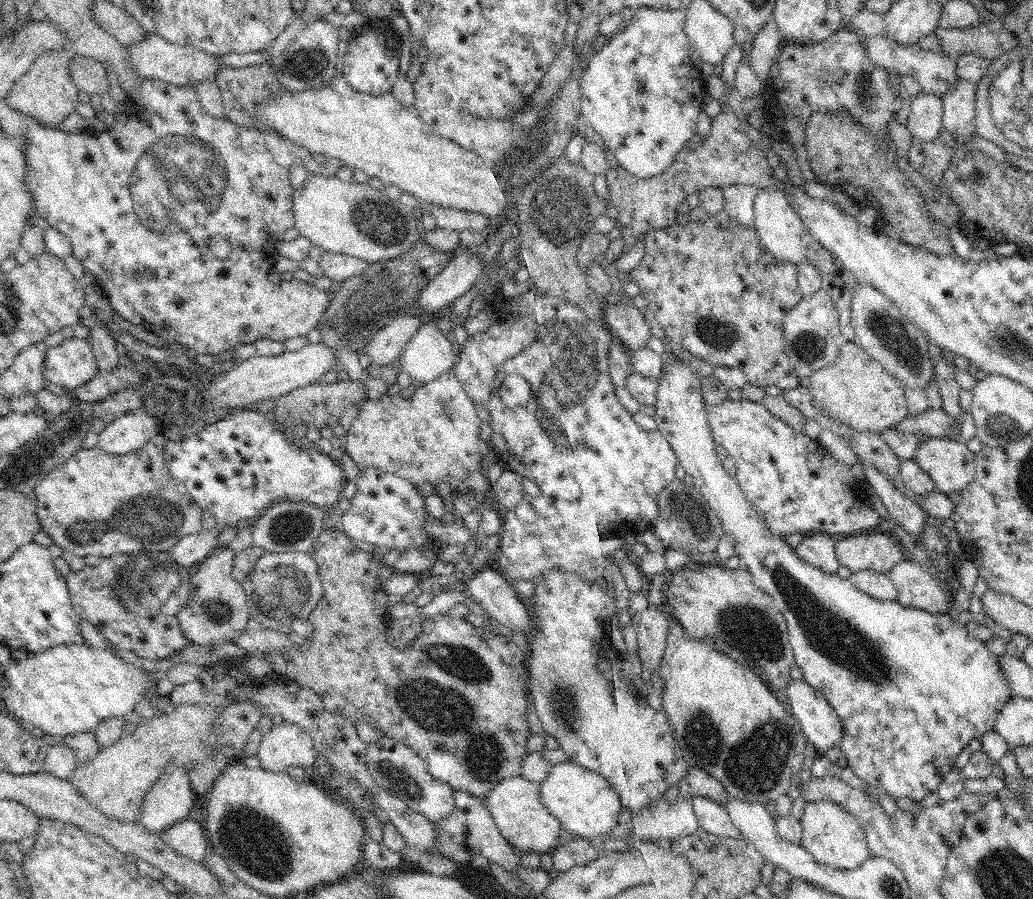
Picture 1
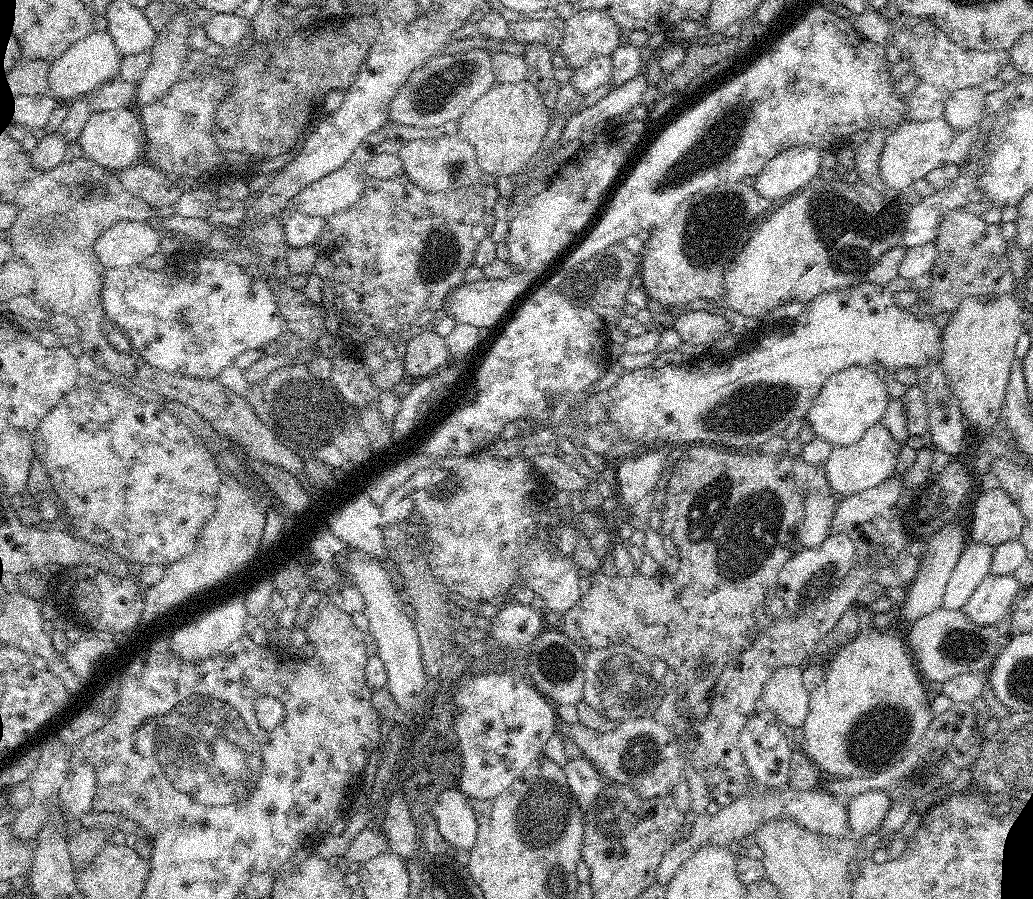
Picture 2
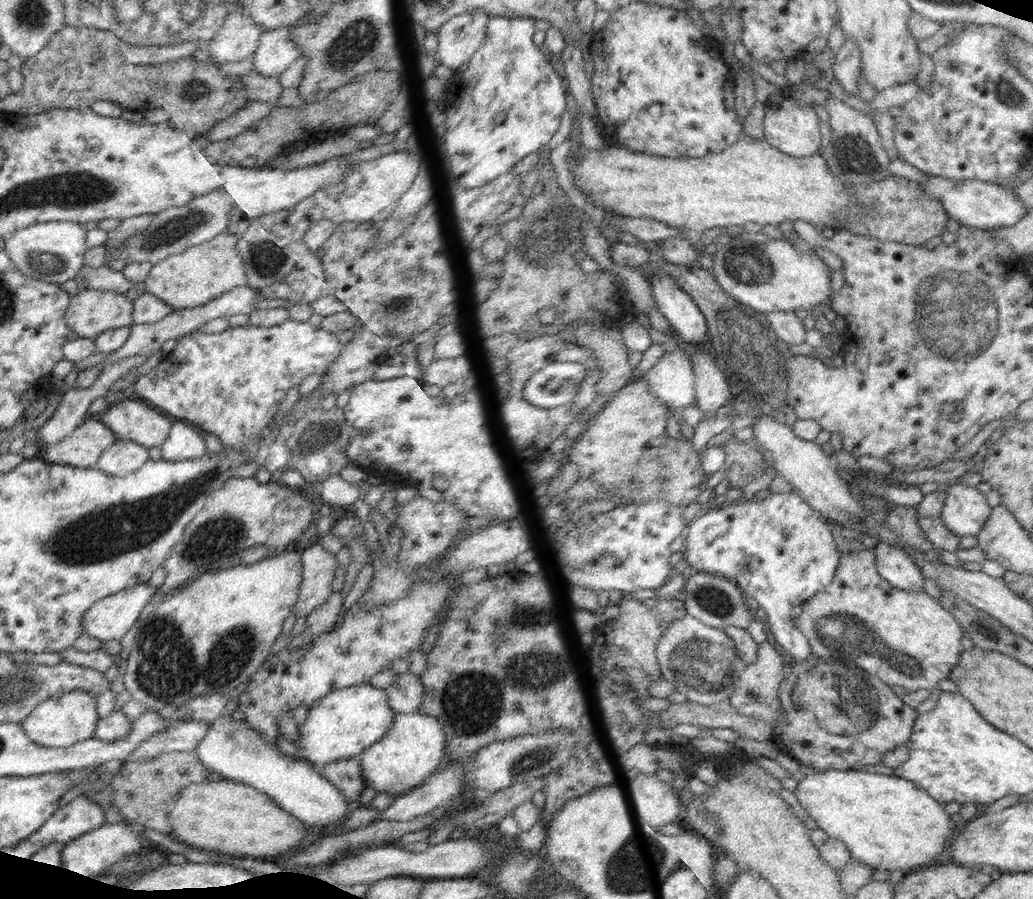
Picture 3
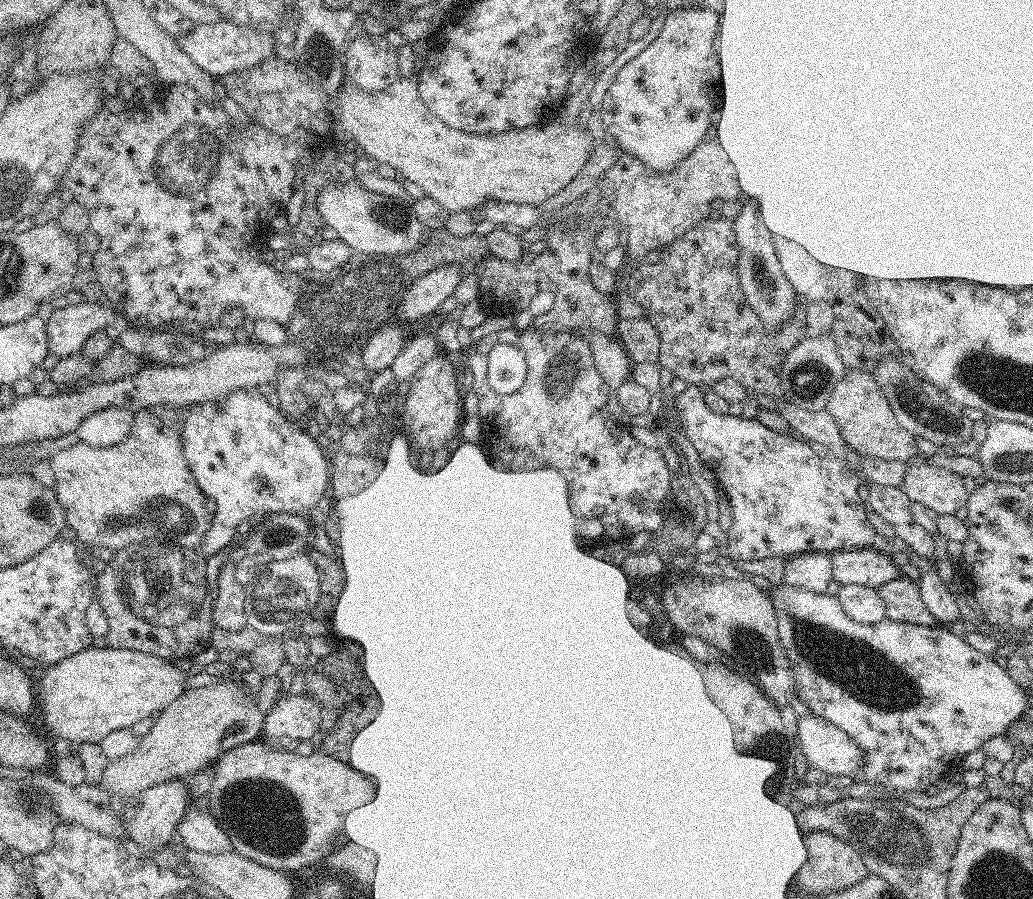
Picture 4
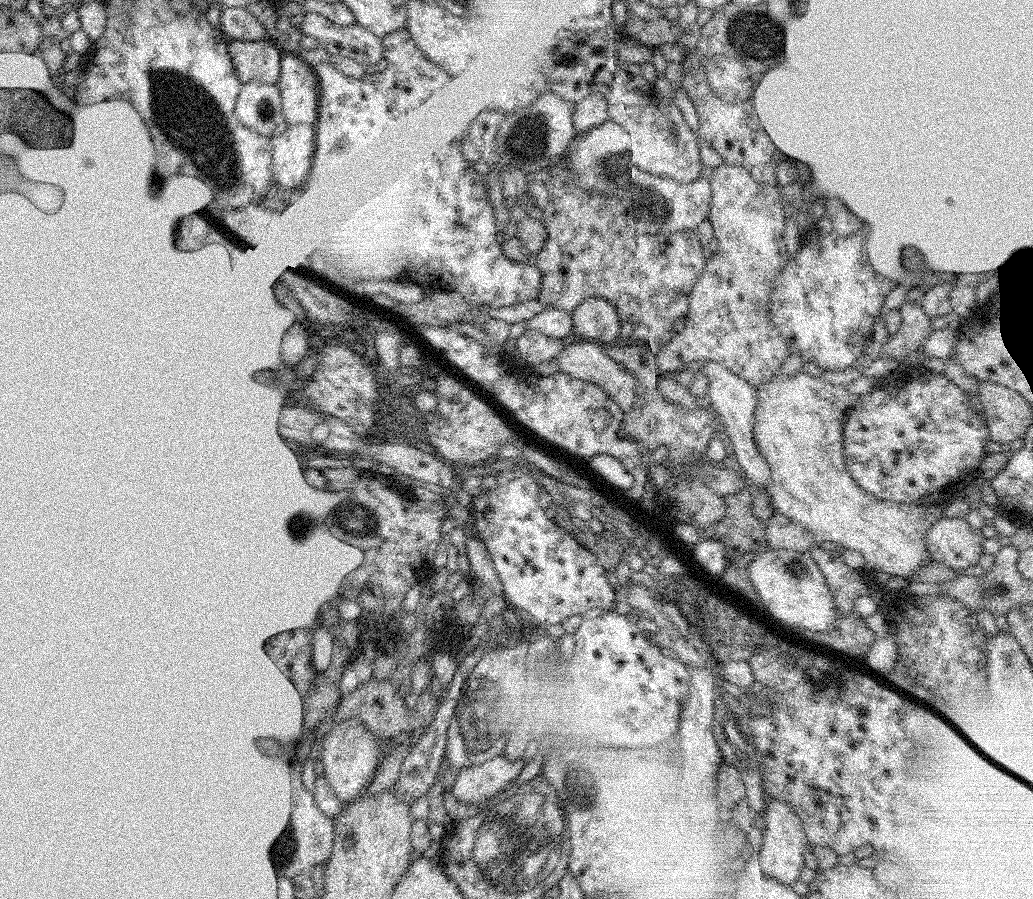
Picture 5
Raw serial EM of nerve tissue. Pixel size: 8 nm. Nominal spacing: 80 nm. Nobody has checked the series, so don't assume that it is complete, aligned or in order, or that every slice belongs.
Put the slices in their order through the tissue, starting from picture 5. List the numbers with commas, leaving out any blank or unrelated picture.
5, 4, 3, 1, 2

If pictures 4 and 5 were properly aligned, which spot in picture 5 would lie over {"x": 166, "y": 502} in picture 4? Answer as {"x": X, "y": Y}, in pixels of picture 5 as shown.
{"x": 596, "y": 792}

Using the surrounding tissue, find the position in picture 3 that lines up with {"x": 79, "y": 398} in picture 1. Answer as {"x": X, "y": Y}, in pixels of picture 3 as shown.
{"x": 946, "y": 544}

